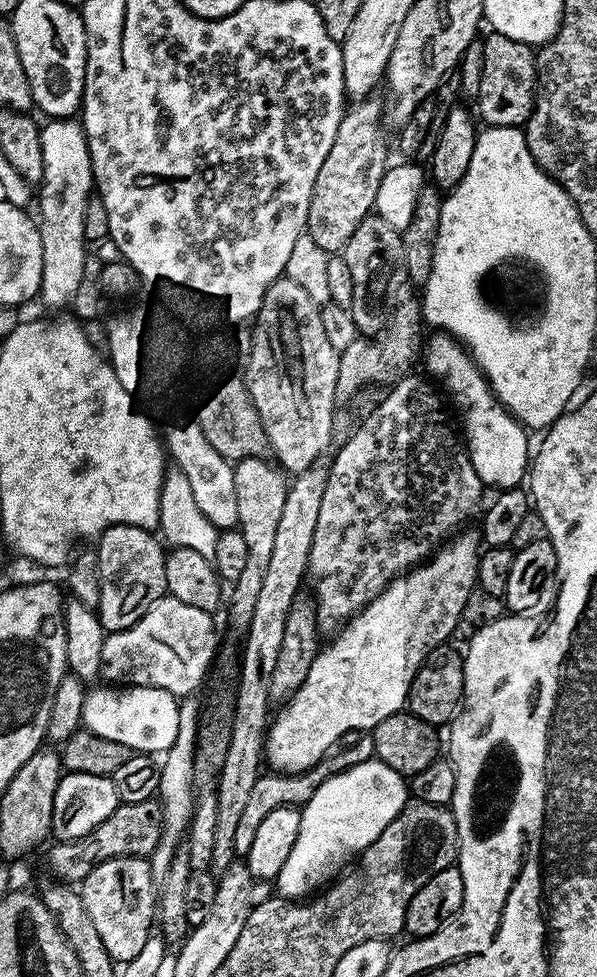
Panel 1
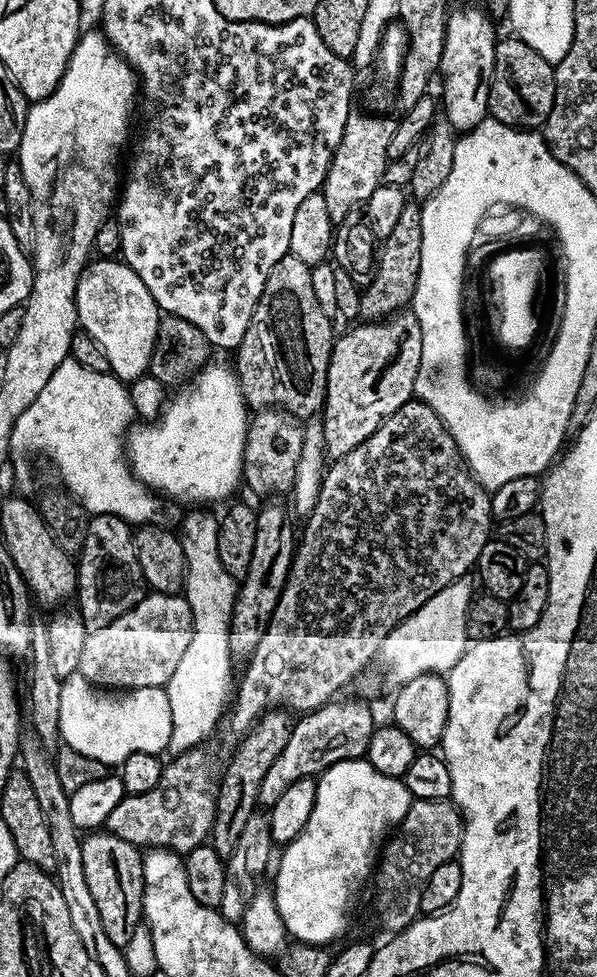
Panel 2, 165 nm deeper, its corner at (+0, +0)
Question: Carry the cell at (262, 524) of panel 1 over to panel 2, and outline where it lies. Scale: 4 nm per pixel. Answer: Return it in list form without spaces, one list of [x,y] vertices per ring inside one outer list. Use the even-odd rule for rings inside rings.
[[[262,408],[251,413],[246,434],[246,446],[244,447],[244,474],[243,487],[249,488],[260,498],[276,498],[279,492],[291,493],[294,474],[298,466],[298,458],[302,456],[302,442],[304,441],[304,429],[297,417],[291,416],[282,408]]]

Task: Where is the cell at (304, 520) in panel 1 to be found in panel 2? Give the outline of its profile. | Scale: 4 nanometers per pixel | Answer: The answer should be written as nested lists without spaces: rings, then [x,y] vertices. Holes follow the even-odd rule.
[[[401,310],[375,322],[360,322],[349,332],[344,332],[332,341],[332,353],[328,363],[328,381],[324,395],[322,419],[324,422],[324,451],[329,457],[339,458],[350,454],[354,446],[362,446],[378,426],[394,410],[398,410],[416,391],[416,375],[422,358],[422,330],[418,318],[411,310]]]

